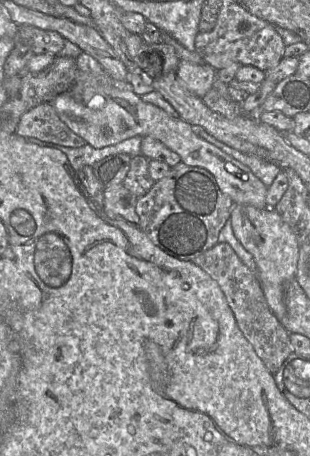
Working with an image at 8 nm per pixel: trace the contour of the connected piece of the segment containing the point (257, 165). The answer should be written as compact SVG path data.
M192 126L193 132L203 140L213 144L221 149L226 154L232 156L237 161L241 162L254 173L254 175L262 181L266 187L270 187L274 179L282 171L282 169L276 164L266 162L257 157L244 154L223 142L217 140L209 133L207 133L202 127Z

